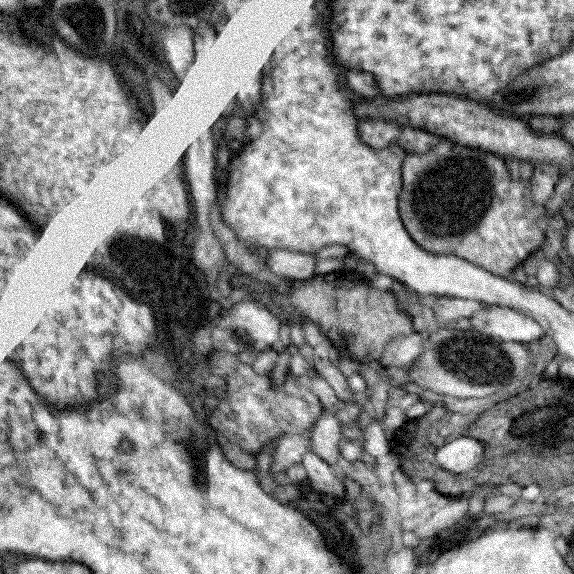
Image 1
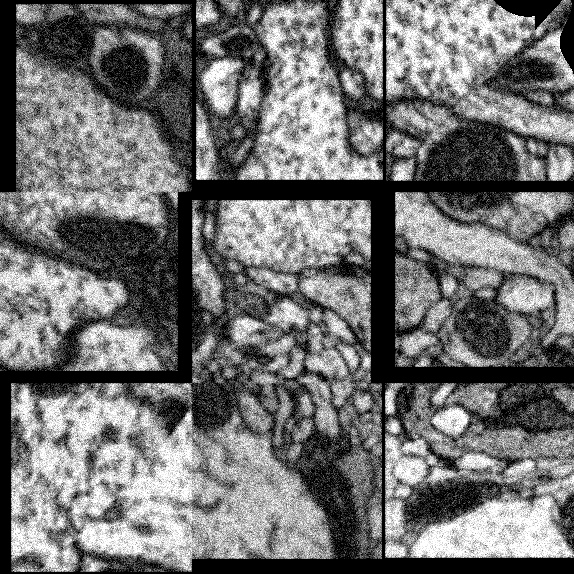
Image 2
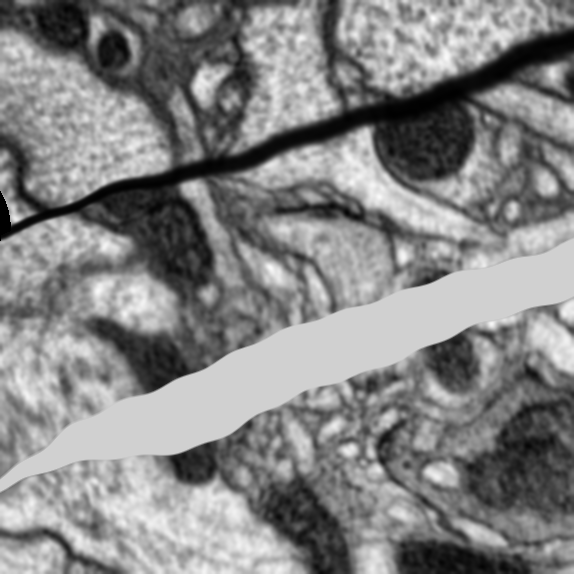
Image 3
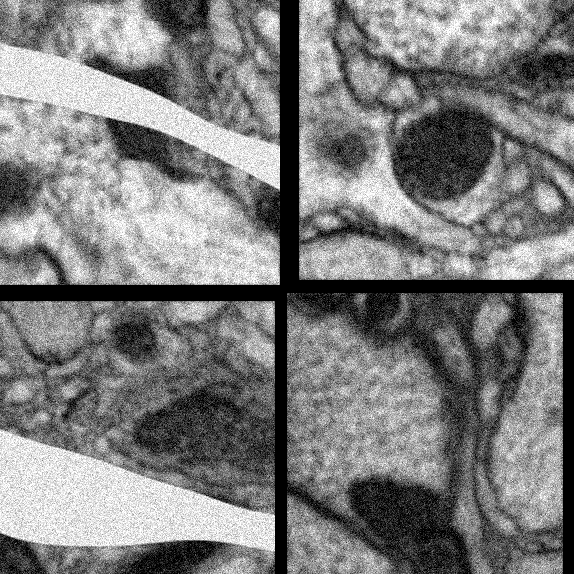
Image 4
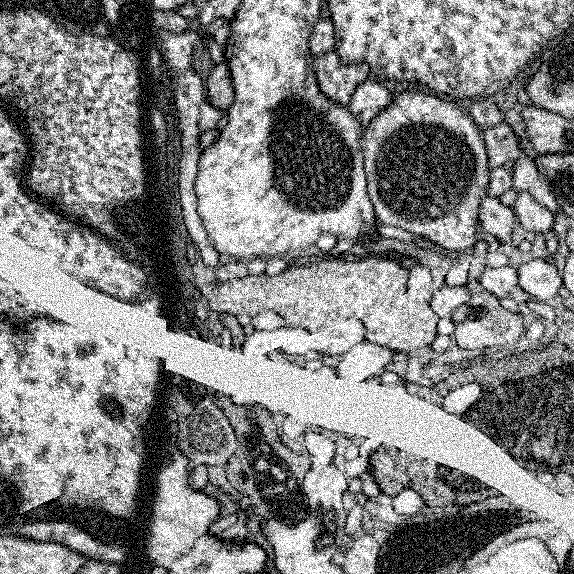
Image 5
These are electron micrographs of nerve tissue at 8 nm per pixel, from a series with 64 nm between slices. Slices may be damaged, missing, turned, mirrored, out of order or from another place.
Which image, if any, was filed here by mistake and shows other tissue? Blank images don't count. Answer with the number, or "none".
none

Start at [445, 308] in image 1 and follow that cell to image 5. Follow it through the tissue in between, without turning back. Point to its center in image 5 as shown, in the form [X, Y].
[500, 281]

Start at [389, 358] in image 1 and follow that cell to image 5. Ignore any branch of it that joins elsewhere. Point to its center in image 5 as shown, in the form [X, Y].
[445, 301]

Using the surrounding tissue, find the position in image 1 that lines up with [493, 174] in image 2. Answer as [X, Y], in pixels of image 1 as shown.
[472, 201]

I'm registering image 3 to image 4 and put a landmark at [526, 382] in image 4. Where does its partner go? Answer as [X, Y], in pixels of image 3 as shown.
[247, 125]

